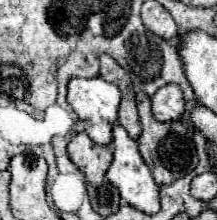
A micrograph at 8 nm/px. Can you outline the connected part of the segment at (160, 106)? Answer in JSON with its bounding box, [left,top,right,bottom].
[152,86,184,122]

